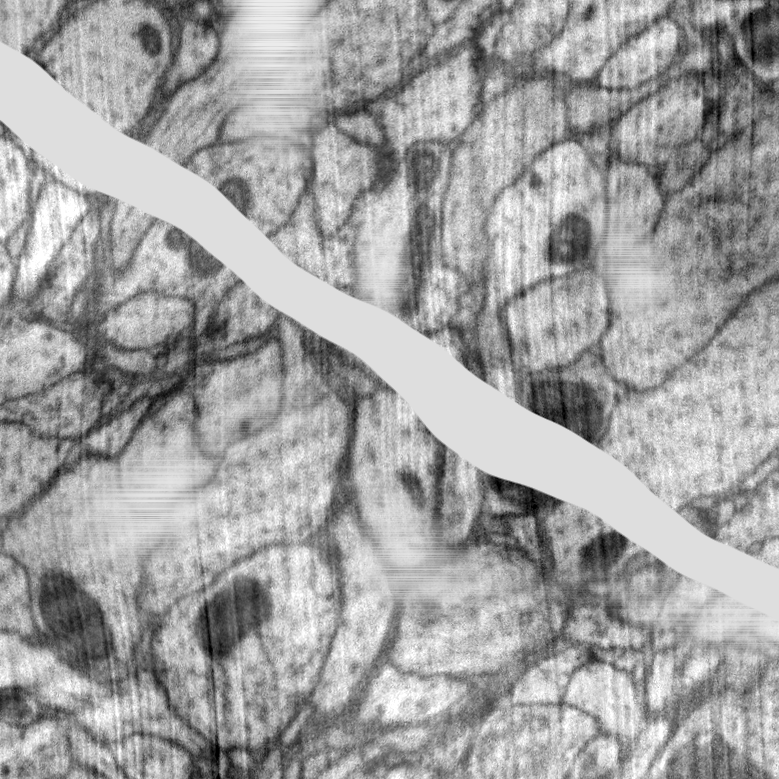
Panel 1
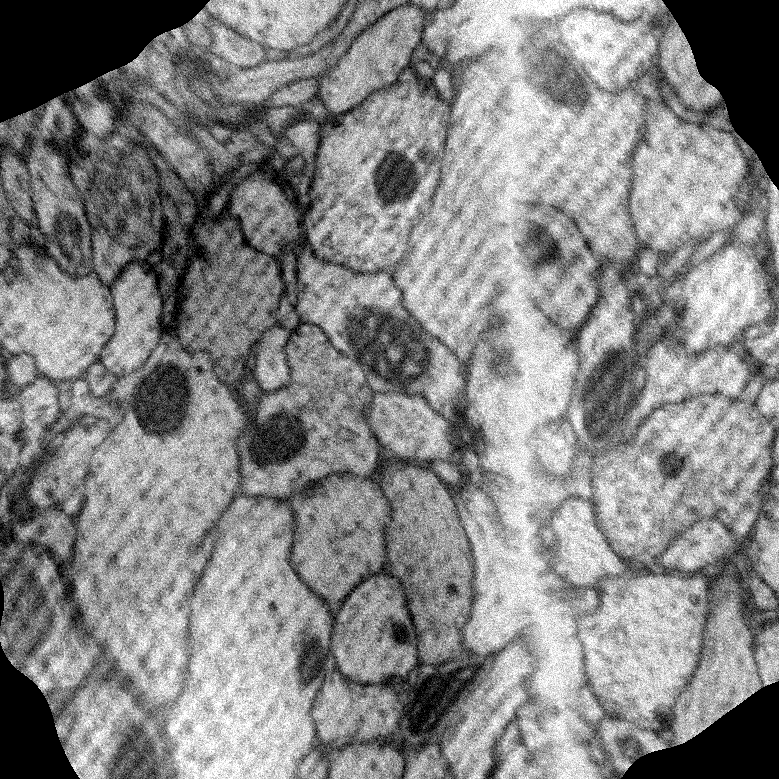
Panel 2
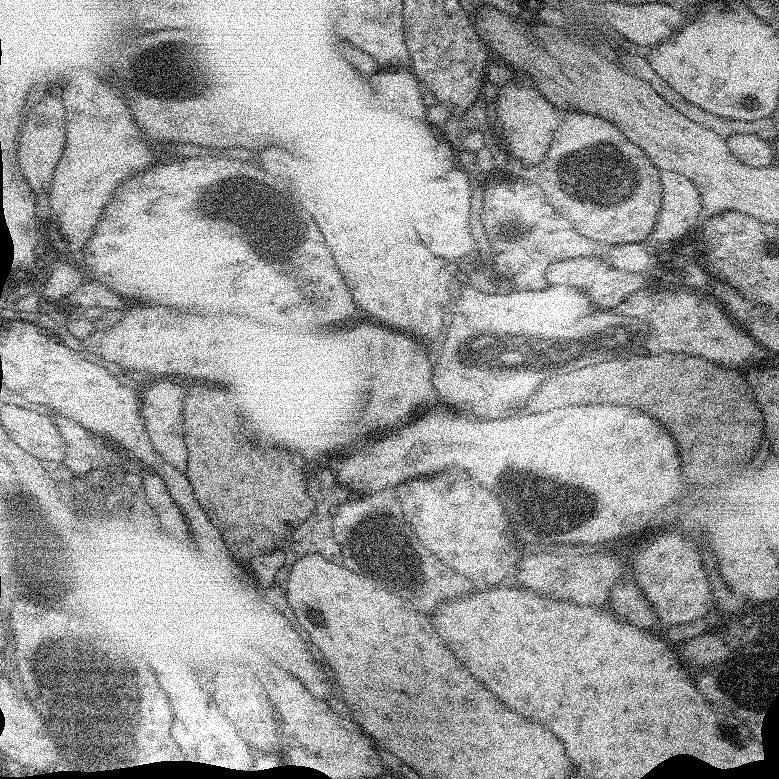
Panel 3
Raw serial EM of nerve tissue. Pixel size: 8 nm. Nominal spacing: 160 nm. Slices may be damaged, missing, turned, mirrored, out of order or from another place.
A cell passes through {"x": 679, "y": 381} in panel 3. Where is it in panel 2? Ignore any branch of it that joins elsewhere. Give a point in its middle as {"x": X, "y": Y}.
{"x": 426, "y": 545}

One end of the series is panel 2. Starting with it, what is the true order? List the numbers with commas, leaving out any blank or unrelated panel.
2, 1, 3

